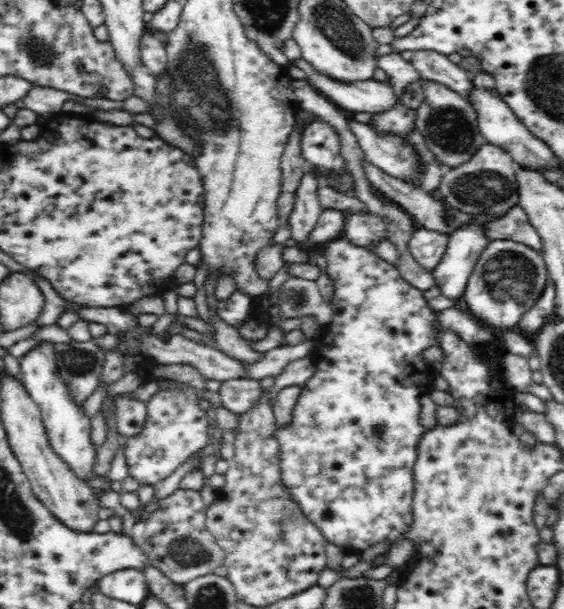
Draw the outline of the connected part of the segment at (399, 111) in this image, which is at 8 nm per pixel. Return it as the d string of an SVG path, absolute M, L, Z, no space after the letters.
M396 103L396 107L371 115L369 123L378 133L397 133L407 138L415 125L415 112L404 104Z

